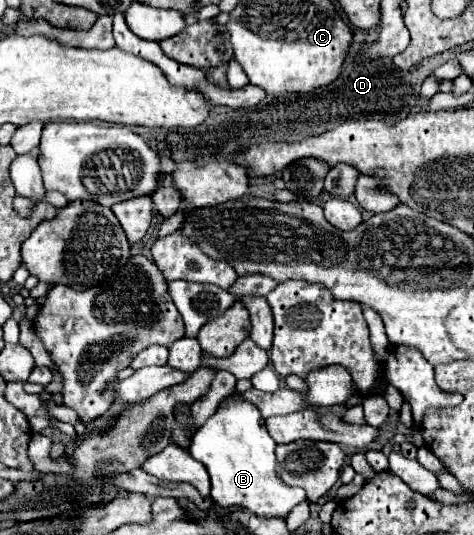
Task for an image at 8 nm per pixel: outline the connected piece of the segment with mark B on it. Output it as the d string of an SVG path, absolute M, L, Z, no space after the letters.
M227 396L217 412L195 432L189 446L193 458L201 460L211 476L211 498L221 506L243 506L257 516L285 518L293 506L307 500L303 488L287 488L275 476L275 440L269 436L263 416L255 404Z

